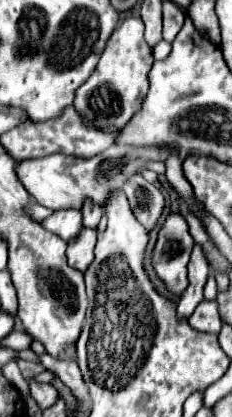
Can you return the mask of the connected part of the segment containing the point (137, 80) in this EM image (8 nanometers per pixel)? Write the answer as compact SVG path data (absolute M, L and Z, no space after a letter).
M139 17L123 19L107 41L91 79L83 83L75 93L73 107L83 117L83 123L109 133L121 131L129 123L129 119L141 109L141 103L149 89L147 73L151 65L153 53L143 39L143 21Z

